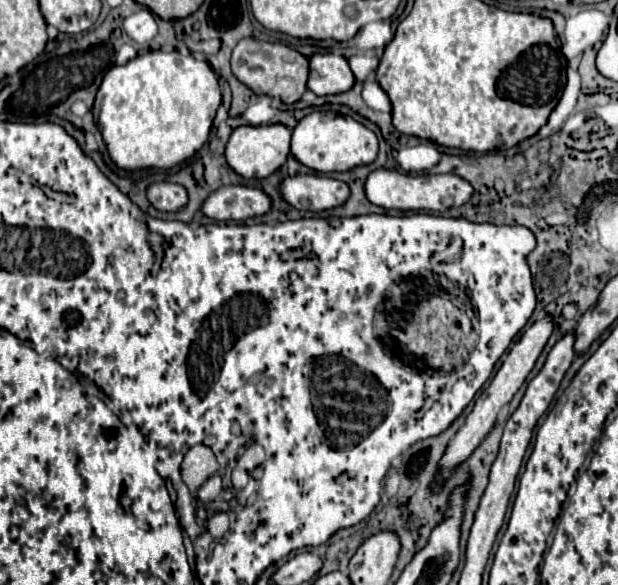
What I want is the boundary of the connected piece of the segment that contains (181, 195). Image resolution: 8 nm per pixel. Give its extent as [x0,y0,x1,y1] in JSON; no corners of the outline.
[146,180,188,212]

